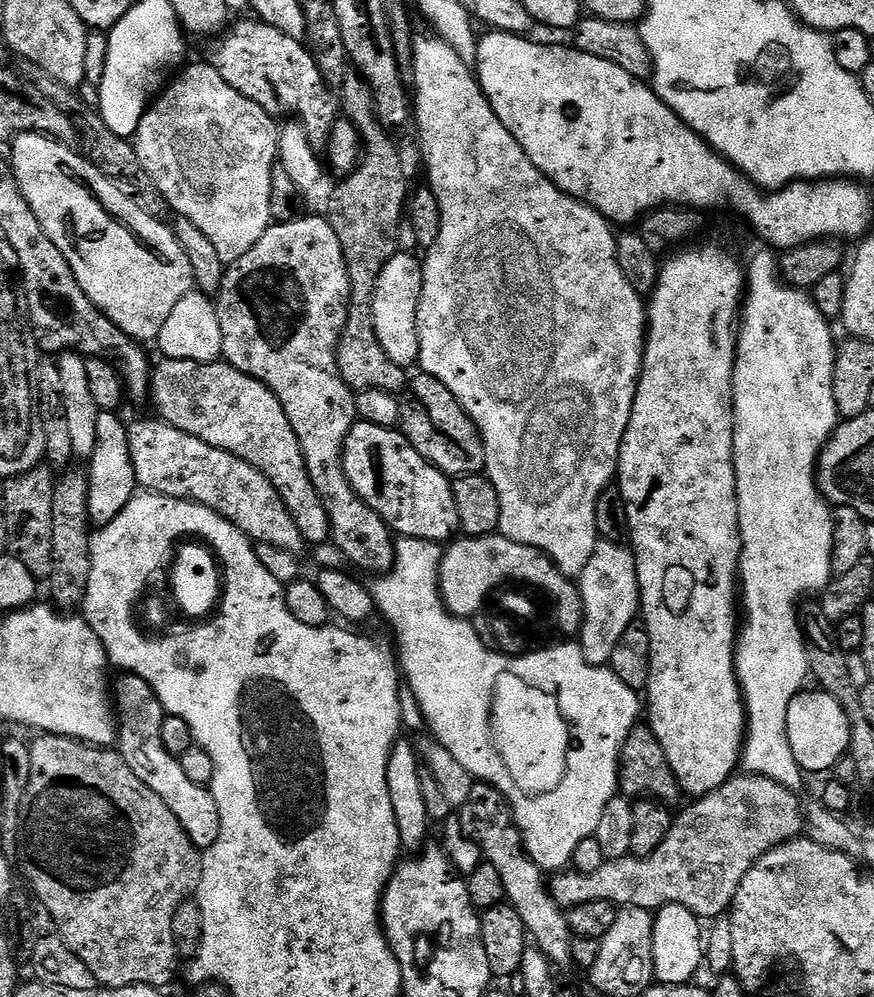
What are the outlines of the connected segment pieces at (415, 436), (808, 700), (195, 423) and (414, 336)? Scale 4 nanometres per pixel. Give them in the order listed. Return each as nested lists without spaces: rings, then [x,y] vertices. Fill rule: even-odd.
[[[417,375],[407,393],[408,404],[402,408],[402,431],[429,462],[449,477],[480,474],[485,471],[484,440],[468,412],[456,401],[456,396],[438,378]]]
[[[801,690],[790,702],[790,710],[786,712],[786,734],[790,738],[790,750],[794,750],[794,758],[805,773],[828,772],[843,756],[845,759],[849,755],[852,747],[852,720],[838,698],[823,690],[808,691]]]
[[[161,359],[161,364],[155,365],[151,377],[151,393],[156,398],[156,408],[160,411],[159,419],[165,424],[174,426],[194,438],[202,438],[215,448],[226,450],[246,463],[252,464],[267,478],[269,484],[283,497],[285,504],[292,511],[301,536],[309,545],[319,546],[329,539],[330,517],[328,504],[316,490],[316,486],[308,473],[304,461],[304,451],[300,439],[296,436],[294,426],[282,406],[282,402],[261,380],[247,376],[242,370],[233,368],[227,362],[203,364],[193,360]]]
[[[400,250],[390,258],[390,262],[386,262],[382,274],[376,280],[376,292],[372,295],[370,319],[378,342],[382,342],[382,350],[386,350],[394,362],[405,366],[415,365],[420,359],[418,312],[423,289],[423,263],[419,259],[415,260],[410,253]]]

